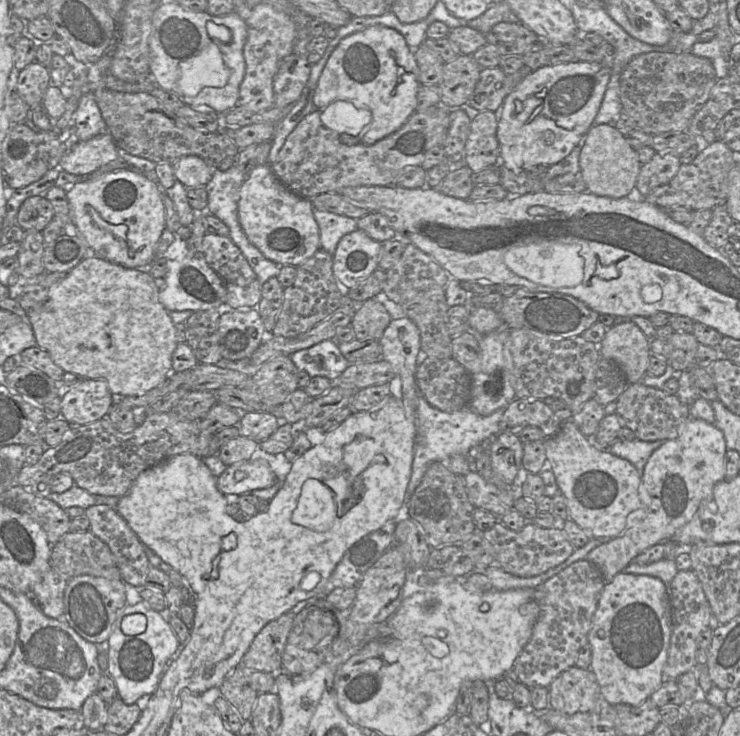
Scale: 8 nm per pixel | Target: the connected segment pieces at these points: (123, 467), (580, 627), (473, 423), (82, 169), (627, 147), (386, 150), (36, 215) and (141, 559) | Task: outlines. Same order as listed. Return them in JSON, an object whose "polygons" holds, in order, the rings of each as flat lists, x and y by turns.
{"polygons":[[[170,411,147,415,142,424,129,432,117,430,107,417,103,417,89,424,71,426,57,446,46,449,35,464,25,464,20,469,16,484,37,496,46,497,52,493,54,476,66,472,78,487,91,494,121,497,143,471,165,459,180,454,211,456,212,437,200,430,199,420,181,420]],[[587,559,578,560,535,588,539,615,531,637,517,656,513,670,525,686,548,687,563,671,575,666,578,653,588,643,588,633,605,579]],[[419,393,416,404,417,436,412,463,412,475,405,493,402,516,408,516,408,504,416,488,420,485,428,467,437,461,446,461,455,454,467,456,469,450,485,439,493,439,499,431,499,423,505,408,500,408,488,416,475,413,469,406,455,412,444,412,431,406]],[[109,132,80,141,67,155,64,155,59,166,67,173,84,175,94,172,101,166,120,159,120,149]],[[613,124,593,125,587,132,579,167,588,192,610,198,633,196,641,165,637,151]],[[440,104,414,112,401,128,372,145,360,142,346,145,340,141,339,133,322,123,320,118,322,109,316,109,304,117,288,135,271,167,288,189,308,199,328,192,341,194,342,189,352,186,394,186,395,176,400,170,407,166,421,166,429,149,442,146,449,127,450,110]],[[33,196,21,204,17,223,23,230,35,229,42,232,54,216,54,208,50,201,42,196]],[[105,504,89,506,85,509,84,515,90,522,89,531,105,542,115,556,123,582,136,587,144,586,150,568,146,546,128,526,123,517,114,508]]]}

